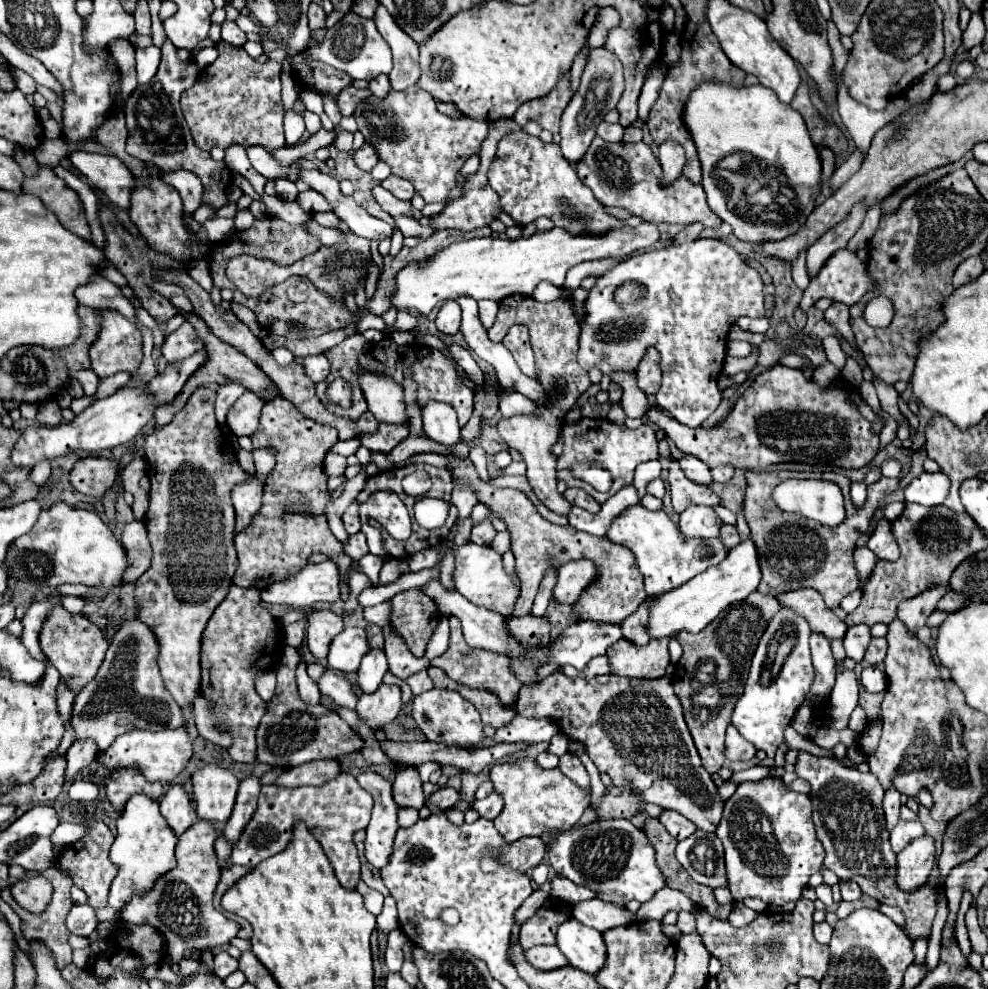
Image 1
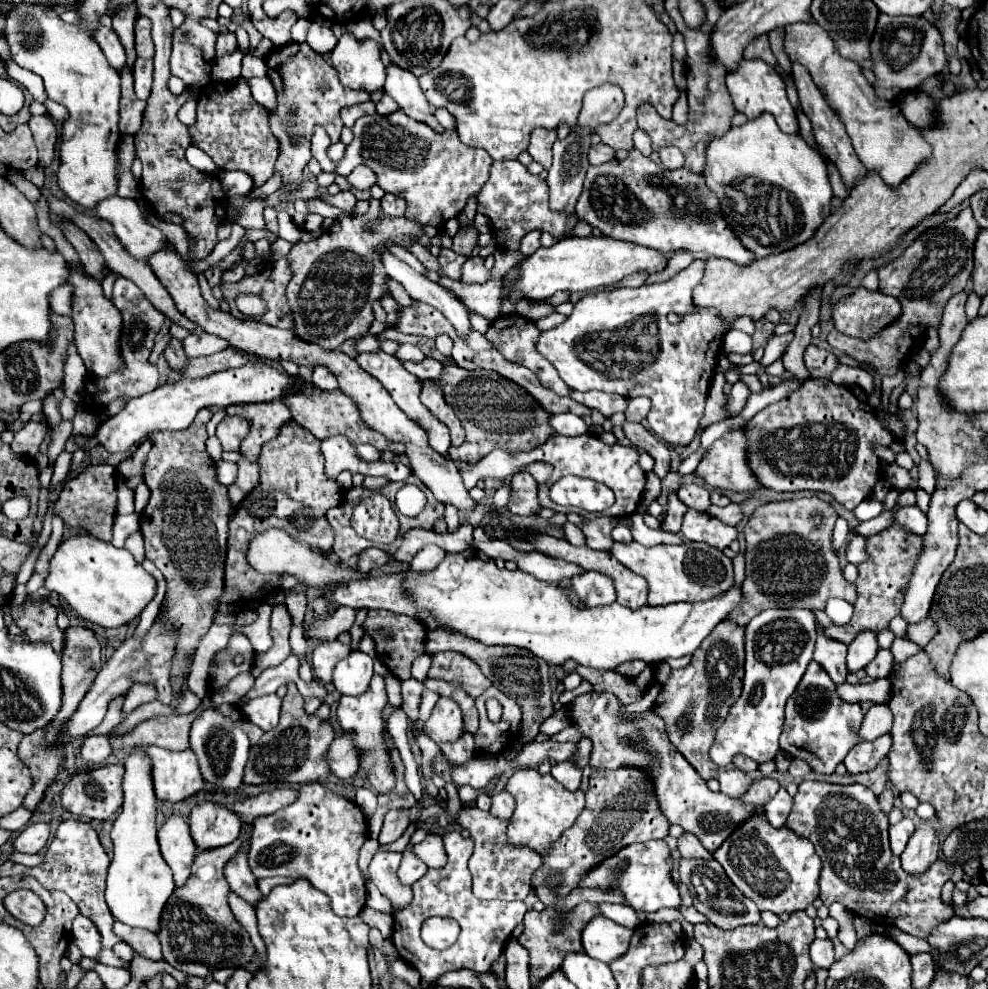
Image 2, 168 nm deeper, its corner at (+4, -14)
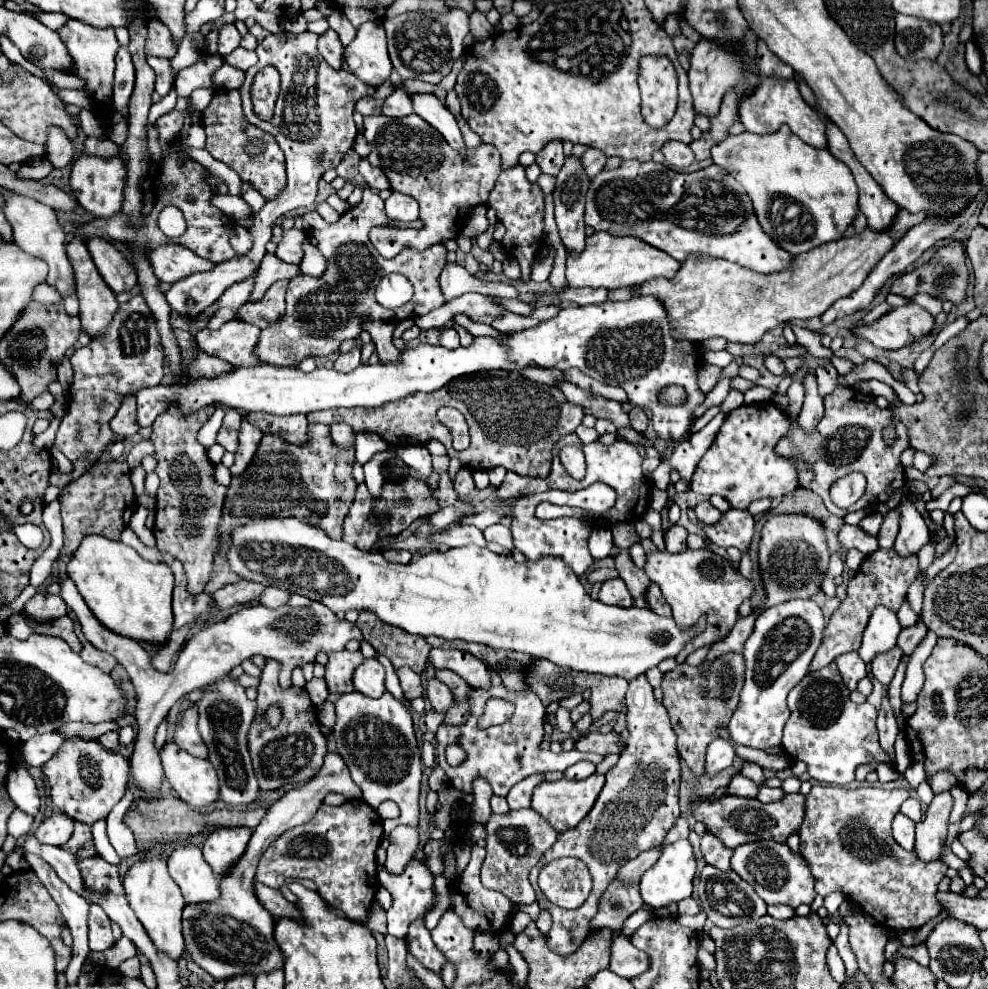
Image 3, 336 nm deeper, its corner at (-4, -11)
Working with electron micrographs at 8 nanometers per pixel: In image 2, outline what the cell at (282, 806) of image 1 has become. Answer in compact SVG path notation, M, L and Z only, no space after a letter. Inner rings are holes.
M306 783L298 789L298 799L288 807L278 809L274 815L266 815L254 821L256 831L252 837L252 847L248 851L248 863L254 875L260 877L294 877L294 879L308 879L312 887L326 893L332 899L332 909L340 917L356 917L364 903L366 903L366 881L358 869L358 853L366 841L366 821L360 807L354 801L348 801L320 783Z

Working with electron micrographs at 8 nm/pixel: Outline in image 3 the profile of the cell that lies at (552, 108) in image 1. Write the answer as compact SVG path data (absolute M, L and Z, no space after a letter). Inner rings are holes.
M550 140L550 144L546 144L540 154L536 154L536 164L544 174L550 174L550 176L556 176L560 172L562 162L564 162L564 150L560 140L558 142Z

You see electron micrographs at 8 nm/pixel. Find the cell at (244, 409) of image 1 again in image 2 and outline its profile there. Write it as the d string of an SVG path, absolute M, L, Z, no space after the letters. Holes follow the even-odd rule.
M226 415L216 429L216 437L220 439L224 451L238 451L242 439L246 437L246 431L250 431L250 427L244 419Z

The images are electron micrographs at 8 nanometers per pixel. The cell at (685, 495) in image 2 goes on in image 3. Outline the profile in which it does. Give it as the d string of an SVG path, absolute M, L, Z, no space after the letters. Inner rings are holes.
M708 500L700 502L694 510L696 510L696 516L698 516L704 524L714 524L714 522L718 522L718 518L722 516L722 512L716 510Z

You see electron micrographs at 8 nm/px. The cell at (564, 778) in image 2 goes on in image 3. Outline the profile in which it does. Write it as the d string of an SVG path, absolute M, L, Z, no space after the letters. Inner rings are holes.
M578 762L578 764L564 770L564 778L568 778L568 780L584 780L590 774L594 774L594 770L596 770L596 766L592 762Z

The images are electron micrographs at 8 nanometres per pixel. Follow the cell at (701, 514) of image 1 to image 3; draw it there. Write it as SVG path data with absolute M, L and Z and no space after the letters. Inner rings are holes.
M688 508L688 518L704 530L710 542L722 548L736 546L738 550L748 550L754 536L754 518L748 514L748 510L730 508L726 514L722 514L718 524L702 524L696 518L694 508Z

